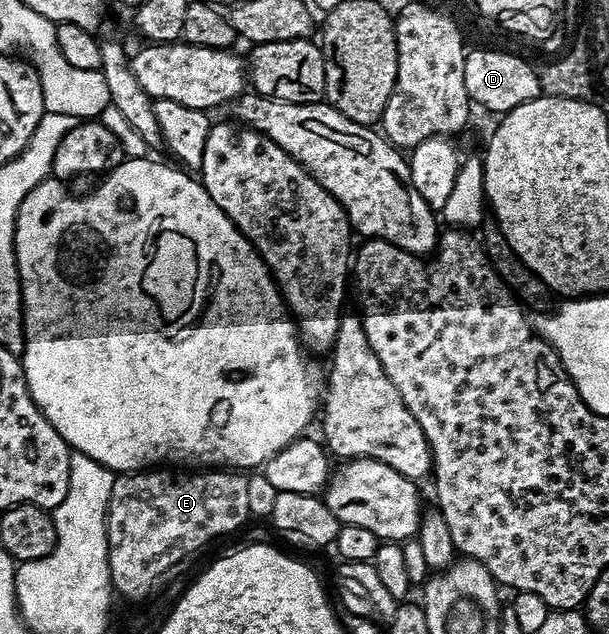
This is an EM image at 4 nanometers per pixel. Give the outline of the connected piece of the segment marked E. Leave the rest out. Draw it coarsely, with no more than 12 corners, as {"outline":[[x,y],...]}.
{"outline":[[241,471],[114,476],[109,580],[141,601],[251,514]]}

